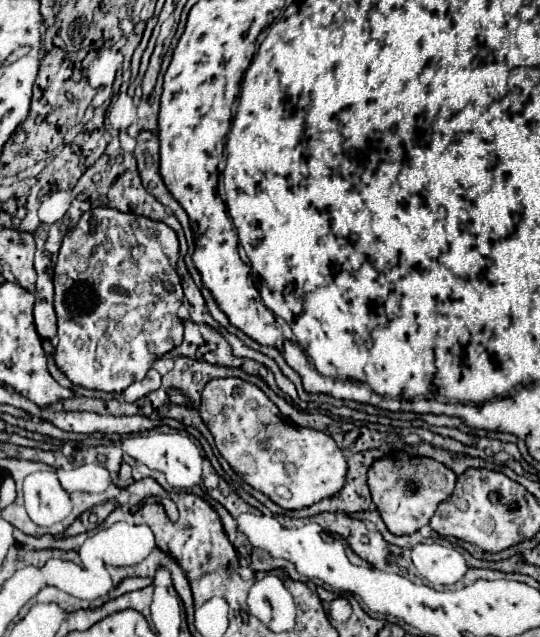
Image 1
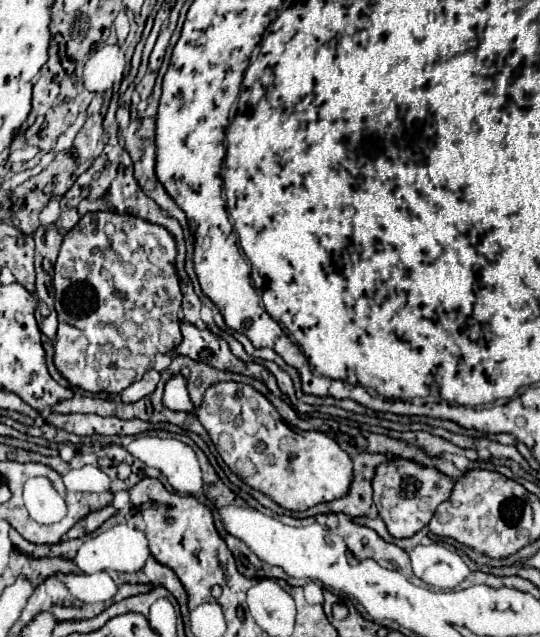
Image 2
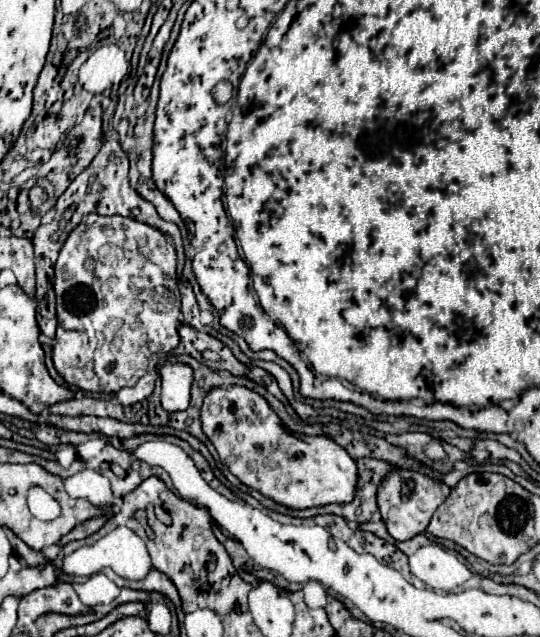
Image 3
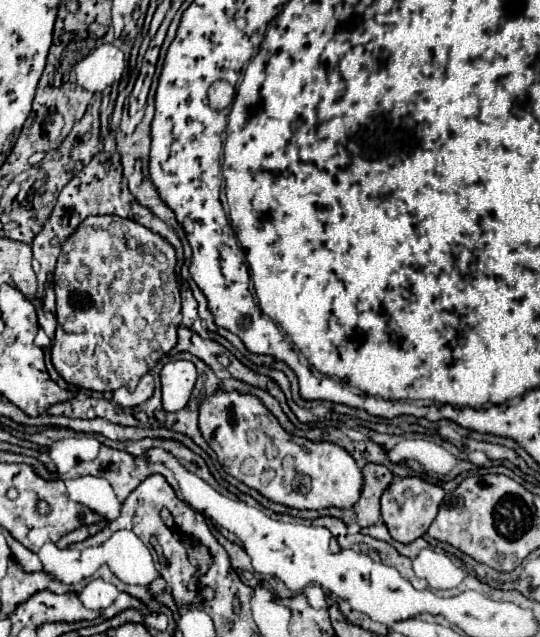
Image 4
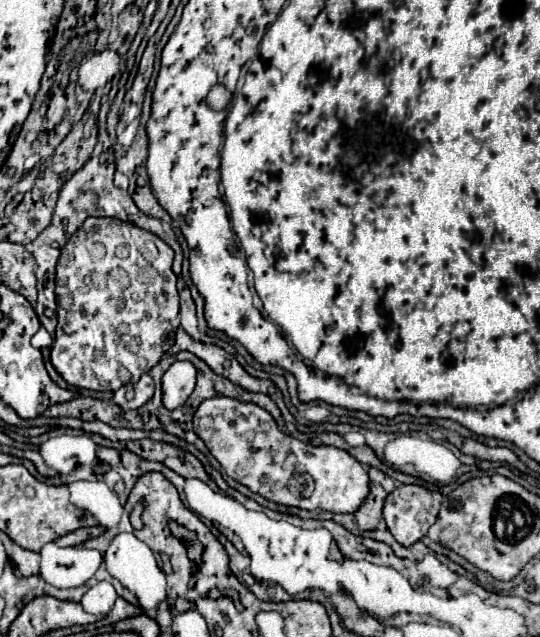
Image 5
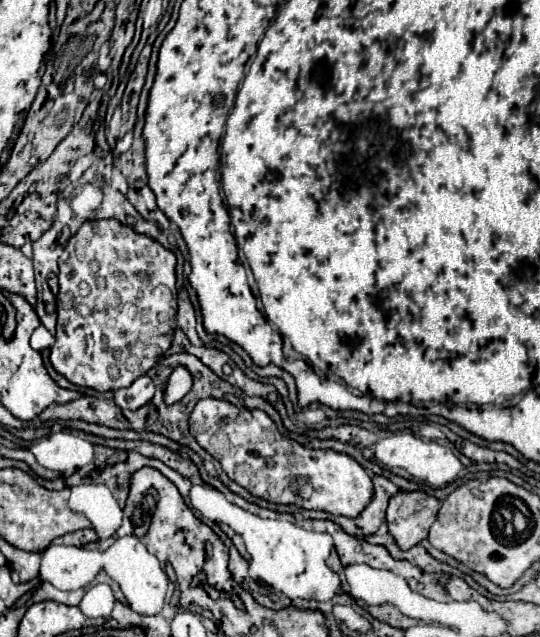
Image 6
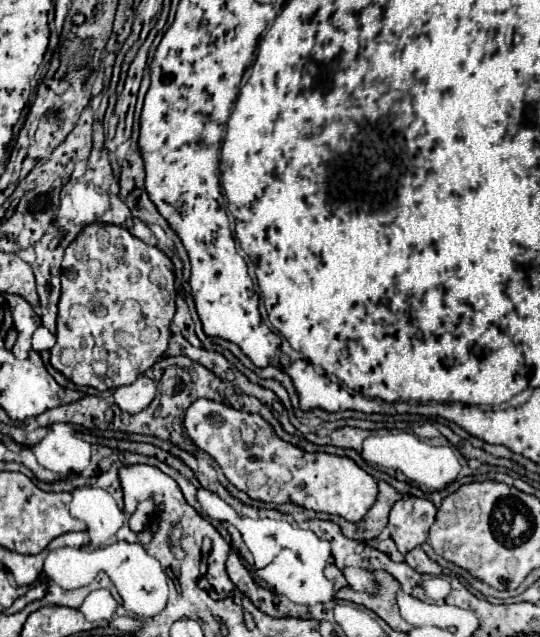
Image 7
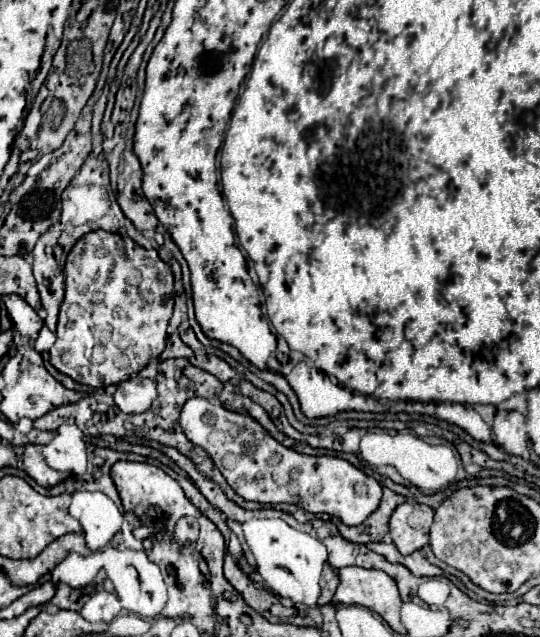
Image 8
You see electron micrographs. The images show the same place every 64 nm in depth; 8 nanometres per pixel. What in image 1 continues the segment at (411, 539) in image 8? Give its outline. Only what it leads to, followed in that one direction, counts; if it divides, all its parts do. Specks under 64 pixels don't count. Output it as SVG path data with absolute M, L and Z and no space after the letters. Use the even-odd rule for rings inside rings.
M392 452L372 464L368 470L368 486L388 530L396 536L406 536L430 522L438 504L452 494L456 474L436 460L412 458L406 452Z

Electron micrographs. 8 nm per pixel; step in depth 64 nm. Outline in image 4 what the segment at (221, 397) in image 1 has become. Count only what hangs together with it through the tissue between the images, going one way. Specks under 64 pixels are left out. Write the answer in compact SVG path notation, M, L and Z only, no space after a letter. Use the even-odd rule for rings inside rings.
M220 390L214 396L208 396L198 410L198 428L208 442L208 446L216 452L220 466L226 474L234 476L242 484L258 490L272 502L298 508L298 510L324 510L324 508L352 508L360 498L364 476L358 468L356 460L344 452L344 448L332 442L310 442L310 440L296 440L292 434L284 432L278 424L276 416L252 394L238 394Z

